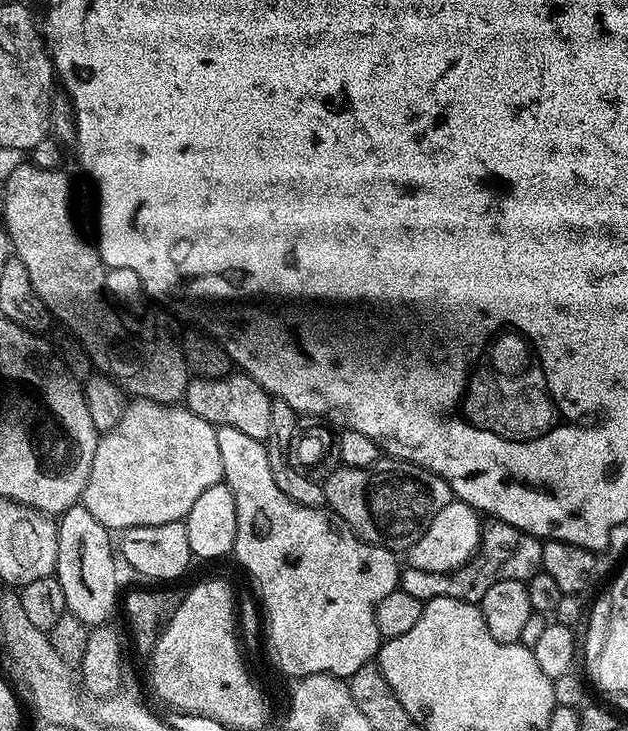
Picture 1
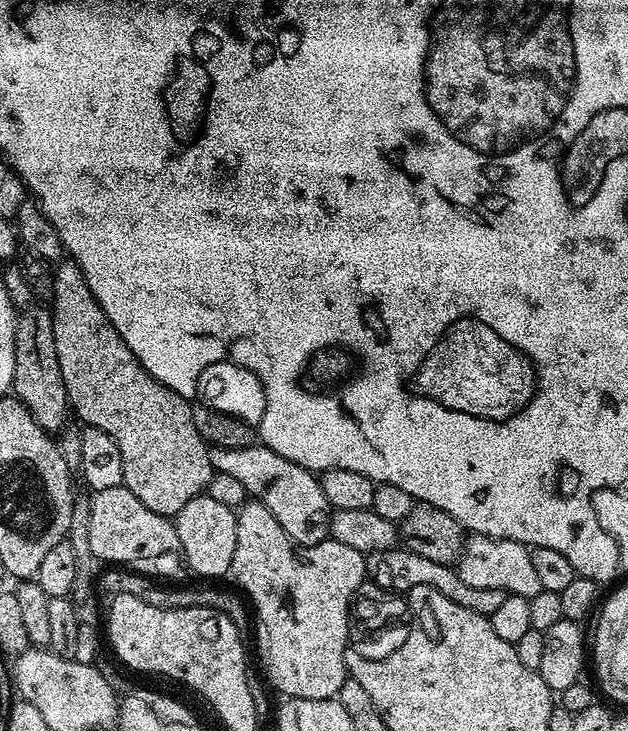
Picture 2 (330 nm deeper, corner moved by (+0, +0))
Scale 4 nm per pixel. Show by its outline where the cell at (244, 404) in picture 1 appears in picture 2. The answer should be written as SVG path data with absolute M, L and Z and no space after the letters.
M257 442L242 449L226 449L212 446L209 447L208 453L210 454L213 473L230 474L230 478L242 482L245 493L249 497L258 498L260 504L266 506L266 510L270 510L270 514L274 514L274 519L278 521L278 526L282 526L282 530L286 530L286 534L290 534L290 538L296 544L318 546L324 540L329 539L330 522L332 521L334 510L330 506L330 502L326 502L326 494L322 494L322 486L317 473L306 470L302 466L282 458L282 454L274 454L274 450L267 448L263 442Z

